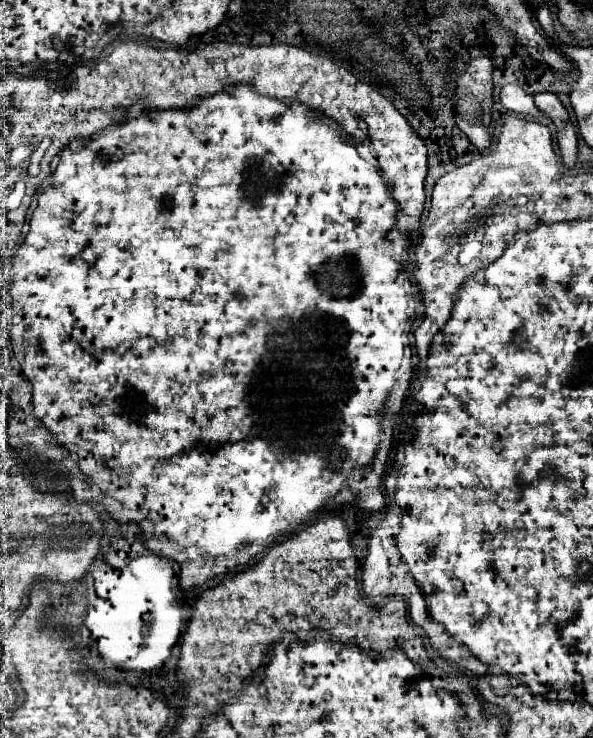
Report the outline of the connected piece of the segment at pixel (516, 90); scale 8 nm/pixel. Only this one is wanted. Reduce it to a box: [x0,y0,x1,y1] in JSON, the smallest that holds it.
[500,84,540,116]

